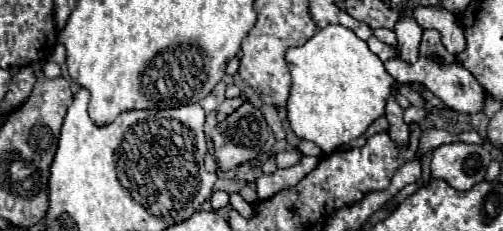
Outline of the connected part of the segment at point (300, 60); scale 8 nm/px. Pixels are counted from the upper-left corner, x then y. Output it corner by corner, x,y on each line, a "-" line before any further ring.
327,26
317,30
315,36
303,46
289,48
285,62
293,76
293,88
287,100
289,124
299,138
315,142
323,154
331,154
337,146
359,138
377,118
385,116
385,104
391,92
399,88
399,82
387,74
383,62
369,50
367,42
357,38
355,32
345,26

